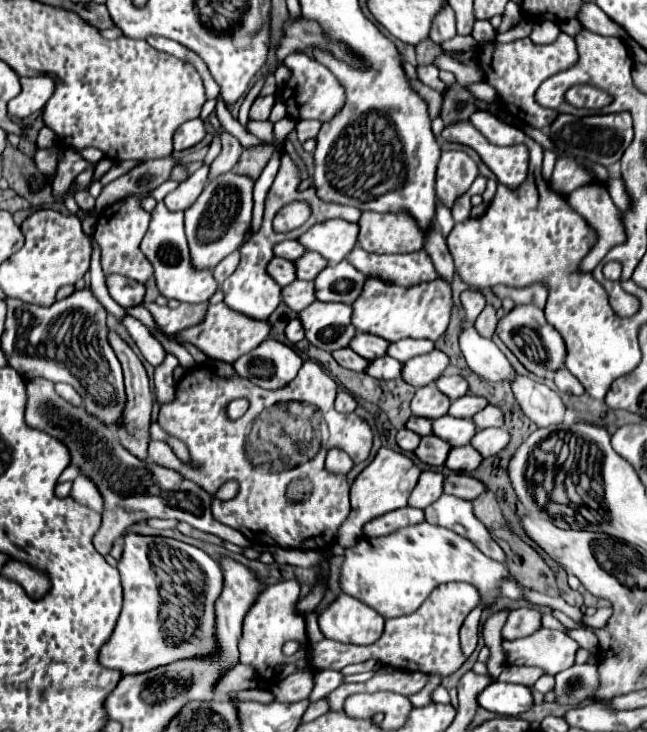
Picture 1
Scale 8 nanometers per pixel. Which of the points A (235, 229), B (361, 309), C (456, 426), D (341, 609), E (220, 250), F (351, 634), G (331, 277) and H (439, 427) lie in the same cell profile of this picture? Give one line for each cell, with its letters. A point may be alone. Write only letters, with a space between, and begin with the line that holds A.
A E
B
C H
D F
G

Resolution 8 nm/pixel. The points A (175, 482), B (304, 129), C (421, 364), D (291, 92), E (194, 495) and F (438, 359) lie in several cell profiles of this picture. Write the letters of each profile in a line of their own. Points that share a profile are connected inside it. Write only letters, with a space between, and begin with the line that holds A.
A E
B
C F
D

